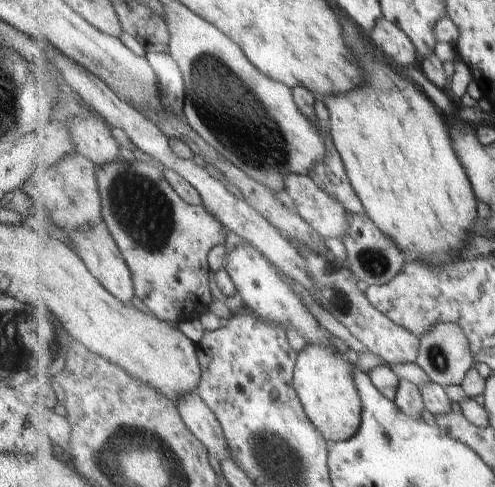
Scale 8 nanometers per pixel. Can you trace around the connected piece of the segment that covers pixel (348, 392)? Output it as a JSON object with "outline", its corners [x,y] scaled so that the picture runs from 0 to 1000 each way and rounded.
{"outline":[[[620,708],[604,723],[594,760],[594,795],[616,846],[665,910],[715,897],[733,860],[733,823],[713,774],[717,749],[705,745],[695,727],[653,708]]]}

